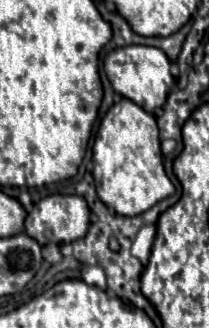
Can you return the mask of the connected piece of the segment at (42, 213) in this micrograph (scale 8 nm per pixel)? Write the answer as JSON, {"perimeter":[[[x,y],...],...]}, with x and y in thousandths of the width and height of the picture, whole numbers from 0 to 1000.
{"perimeter":[[[239,595],[163,625],[124,662],[134,723],[220,741],[344,741],[421,704],[431,637],[373,595]]]}

